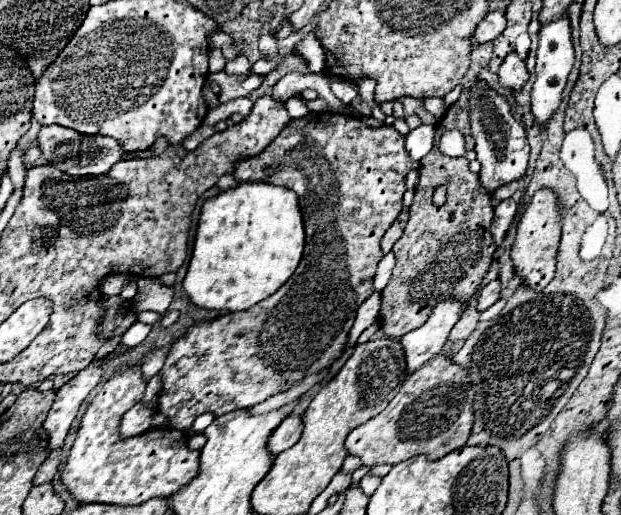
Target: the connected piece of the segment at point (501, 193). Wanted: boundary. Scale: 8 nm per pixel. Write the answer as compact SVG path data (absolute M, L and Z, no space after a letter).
M510 182L499 187L493 194L493 199L497 201L506 200L511 198L518 188L518 184Z

